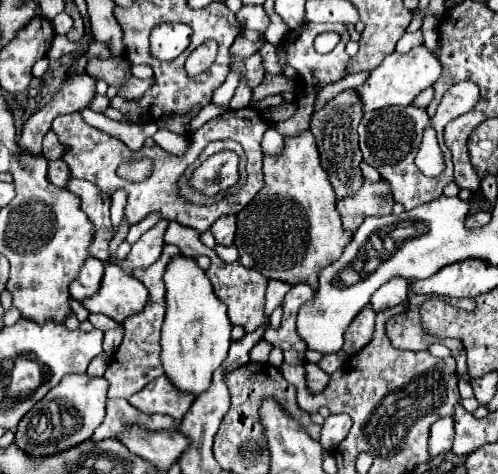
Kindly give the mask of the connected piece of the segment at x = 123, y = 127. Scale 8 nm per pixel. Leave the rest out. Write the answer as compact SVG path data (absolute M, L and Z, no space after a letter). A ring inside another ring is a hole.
M89 107L81 109L81 115L87 123L95 125L97 129L101 129L107 135L115 135L119 137L131 151L139 151L145 143L147 137L151 137L151 133L155 131L155 123L145 123L145 125L131 125L131 123L121 123L121 121L111 121L107 119L103 113L95 113ZM153 127L153 129L149 129Z

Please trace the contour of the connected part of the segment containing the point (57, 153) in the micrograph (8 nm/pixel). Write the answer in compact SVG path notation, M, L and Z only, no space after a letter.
M49 131L49 133L43 137L43 157L45 157L45 159L59 159L59 157L63 157L63 153L65 153L65 149L63 149L63 145L59 143L57 135L55 135L53 131Z

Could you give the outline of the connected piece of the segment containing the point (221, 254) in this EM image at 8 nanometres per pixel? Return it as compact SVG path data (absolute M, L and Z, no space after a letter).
M215 245L213 247L213 251L217 253L217 257L219 259L223 259L223 261L227 261L227 263L233 263L233 261L237 261L237 249L231 245L231 247L221 247L221 245Z

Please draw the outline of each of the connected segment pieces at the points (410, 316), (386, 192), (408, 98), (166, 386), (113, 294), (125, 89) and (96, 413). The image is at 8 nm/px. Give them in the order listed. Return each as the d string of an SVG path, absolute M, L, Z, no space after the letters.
M409 293L411 307L405 315L401 317L391 317L387 321L387 337L397 349L411 349L411 351L423 351L433 343L439 343L437 337L427 335L421 329L421 319L419 319L419 309L427 297L419 297Z
M363 177L363 185L359 191L349 193L349 197L343 197L337 201L337 211L343 221L343 229L355 231L365 217L369 215L389 215L395 201L391 197L391 187L387 181L371 183Z
M419 45L419 47L413 47L409 53L393 51L391 55L387 55L385 61L375 71L369 73L369 79L363 85L355 87L355 91L361 97L365 113L391 107L391 105L407 107L423 89L431 87L439 79L439 75L441 75L441 63L425 45Z
M161 375L159 379L151 381L145 389L141 389L139 393L135 393L133 397L127 399L135 409L143 411L143 413L163 413L173 417L175 421L181 421L183 415L187 413L187 409L193 403L191 395L181 395L171 381L167 381L165 375Z
M115 263L105 265L103 281L95 297L87 297L81 305L89 313L103 313L121 323L129 315L139 313L147 303L147 289L135 277L127 275Z
M129 77L121 87L119 87L119 95L125 99L139 99L149 87L151 87L151 79L135 79Z
M67 375L55 389L51 389L17 427L15 443L31 455L51 455L83 443L95 433L105 417L107 379L89 375Z

